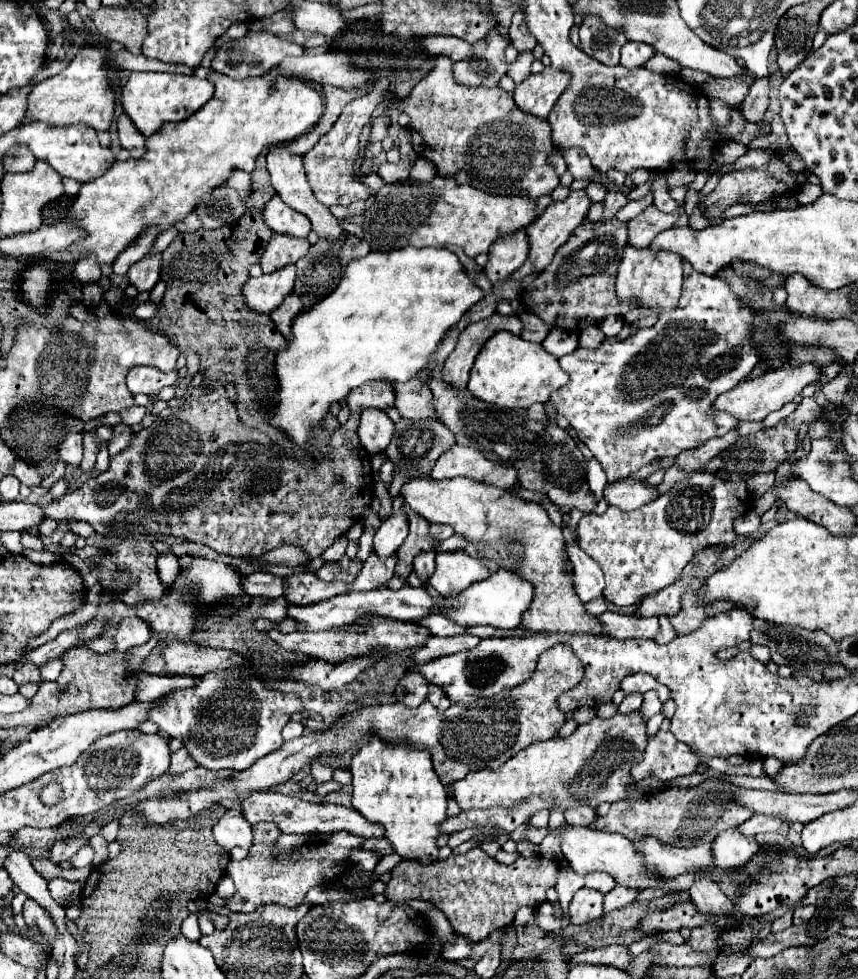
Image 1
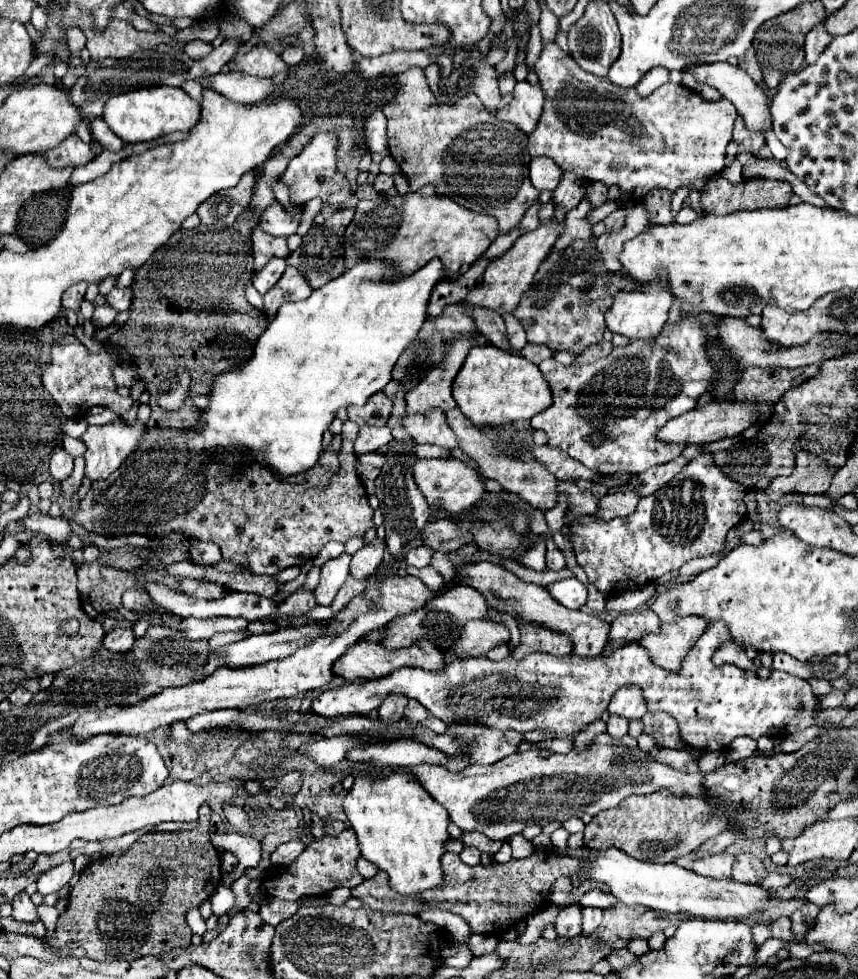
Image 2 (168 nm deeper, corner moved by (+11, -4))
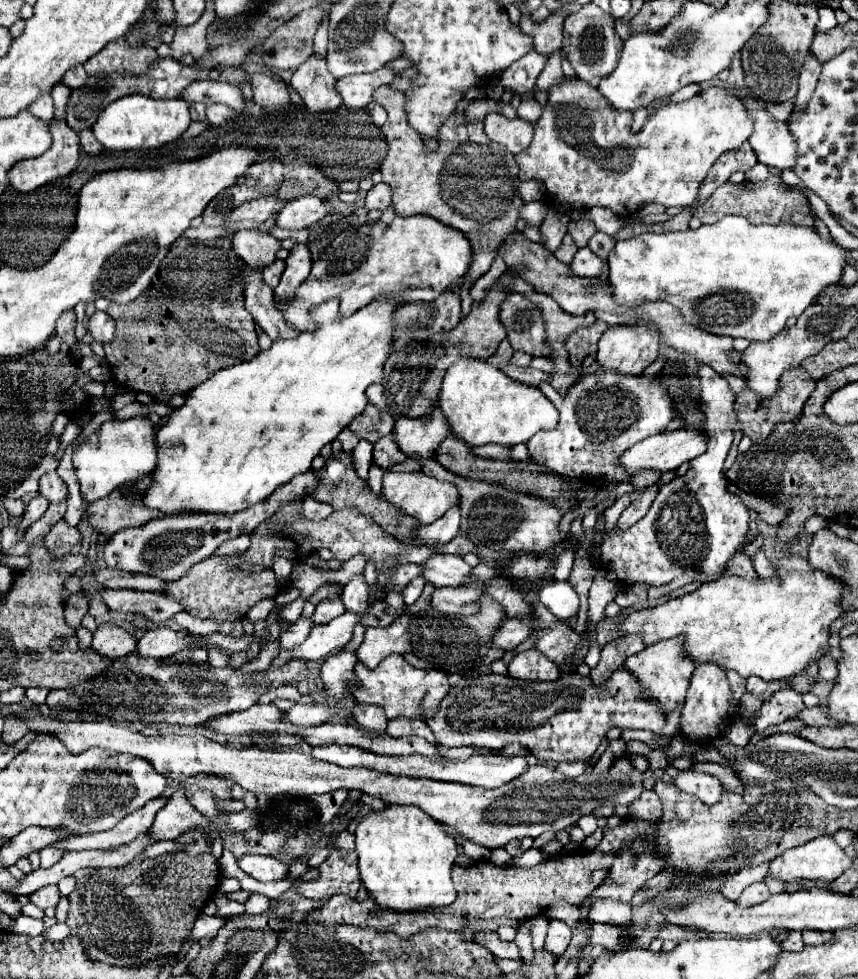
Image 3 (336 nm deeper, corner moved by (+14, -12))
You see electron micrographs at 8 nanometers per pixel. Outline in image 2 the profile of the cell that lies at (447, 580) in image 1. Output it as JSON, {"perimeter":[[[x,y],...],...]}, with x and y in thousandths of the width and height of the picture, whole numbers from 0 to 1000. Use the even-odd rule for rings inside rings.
{"perimeter":[[[477,578],[477,580],[474,580],[474,584],[477,584],[479,588],[486,588],[486,590],[488,590],[488,592],[500,601],[500,603],[505,603],[505,605],[514,605],[514,603],[519,601],[514,586],[512,586],[512,584],[507,584],[502,578],[495,578],[495,580]]]}

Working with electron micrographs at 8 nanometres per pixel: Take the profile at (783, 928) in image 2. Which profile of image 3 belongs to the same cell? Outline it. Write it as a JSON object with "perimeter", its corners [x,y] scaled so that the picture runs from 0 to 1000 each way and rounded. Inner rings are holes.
{"perimeter":[[[921,950],[921,952],[918,952],[918,956],[916,956],[916,960],[911,962],[911,970],[916,970],[916,972],[932,972],[935,968],[937,968],[935,954],[932,954],[932,952]]]}

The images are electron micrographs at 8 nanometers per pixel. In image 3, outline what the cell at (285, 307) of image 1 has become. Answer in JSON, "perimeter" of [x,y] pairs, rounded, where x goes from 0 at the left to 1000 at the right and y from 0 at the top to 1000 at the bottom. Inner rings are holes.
{"perimeter":[[[345,249],[333,264],[333,276],[326,284],[326,290],[319,294],[319,306],[324,313],[343,304],[343,298],[354,290],[364,274],[364,264],[357,249]]]}

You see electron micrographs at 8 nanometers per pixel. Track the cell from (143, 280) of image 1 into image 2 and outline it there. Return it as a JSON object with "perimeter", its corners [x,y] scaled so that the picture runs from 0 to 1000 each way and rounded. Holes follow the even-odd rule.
{"perimeter":[[[132,294],[127,300],[125,300],[125,311],[129,315],[134,315],[136,319],[143,319],[153,313],[153,294]]]}

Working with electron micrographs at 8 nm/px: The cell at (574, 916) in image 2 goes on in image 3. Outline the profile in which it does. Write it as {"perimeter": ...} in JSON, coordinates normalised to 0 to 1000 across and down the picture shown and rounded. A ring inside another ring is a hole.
{"perimeter":[[[641,940],[641,948],[639,948],[639,956],[636,956],[636,966],[634,968],[639,972],[653,977],[660,970],[664,958],[667,958],[667,950],[664,950],[664,946],[660,942]]]}

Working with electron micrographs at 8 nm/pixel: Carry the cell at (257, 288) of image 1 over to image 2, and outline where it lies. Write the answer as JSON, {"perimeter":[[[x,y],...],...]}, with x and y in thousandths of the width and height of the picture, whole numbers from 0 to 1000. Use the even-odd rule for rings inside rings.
{"perimeter":[[[314,266],[302,278],[297,278],[297,282],[295,282],[295,292],[297,292],[297,296],[300,298],[314,298],[321,290],[323,290],[323,286],[330,282],[330,278],[332,278],[332,274],[334,274],[334,268],[332,266]]]}

